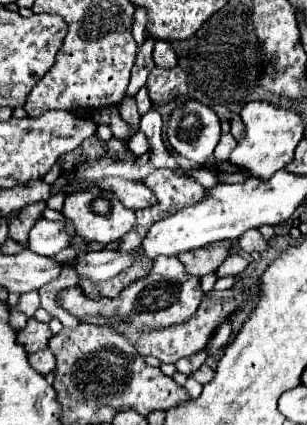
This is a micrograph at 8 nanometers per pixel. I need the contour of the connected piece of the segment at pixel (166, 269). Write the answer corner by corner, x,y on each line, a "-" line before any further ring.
167,255
155,257
149,275
123,289
123,293
115,299
87,299
85,295
81,295
79,287
69,287
61,291
61,307
67,309
73,317
79,319
79,315
107,315
111,319
117,319
119,325
115,325
115,331
119,335
125,335
131,343
143,331
155,331
159,327
185,323
195,313
201,299
203,291
199,279
195,275
189,275
177,257

